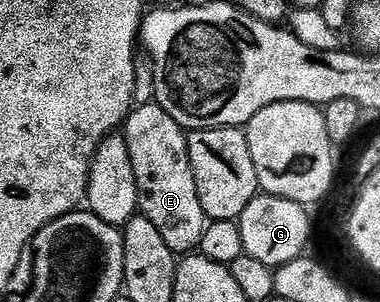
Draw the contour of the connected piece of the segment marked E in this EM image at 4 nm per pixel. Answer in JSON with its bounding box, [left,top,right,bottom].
[124,102,208,254]

